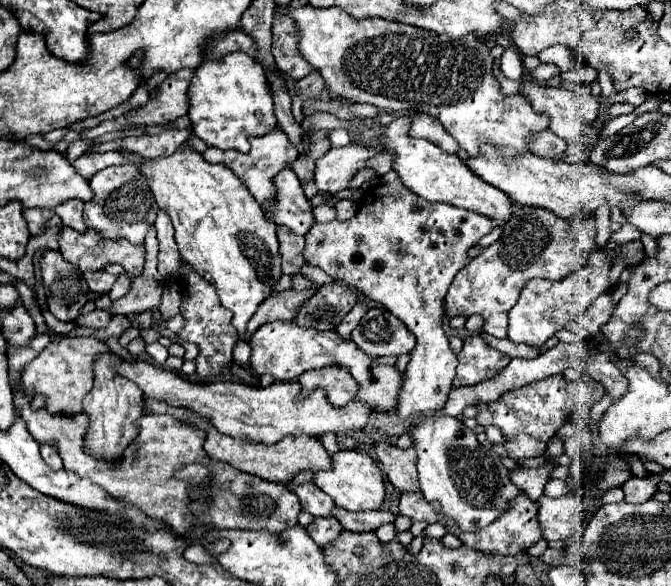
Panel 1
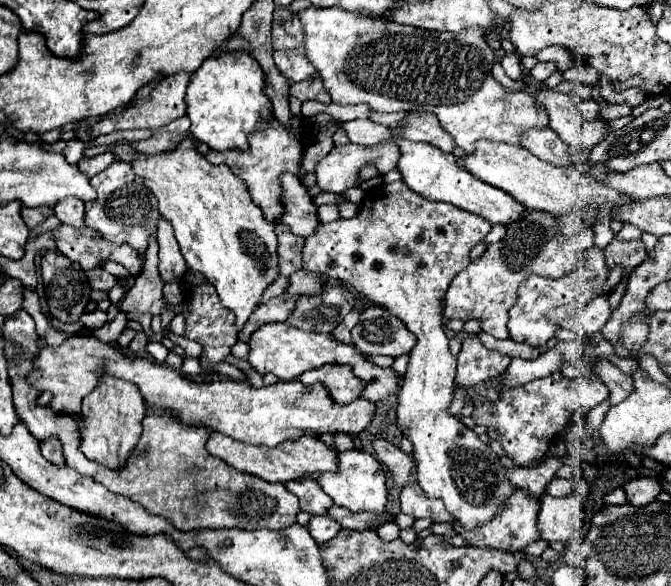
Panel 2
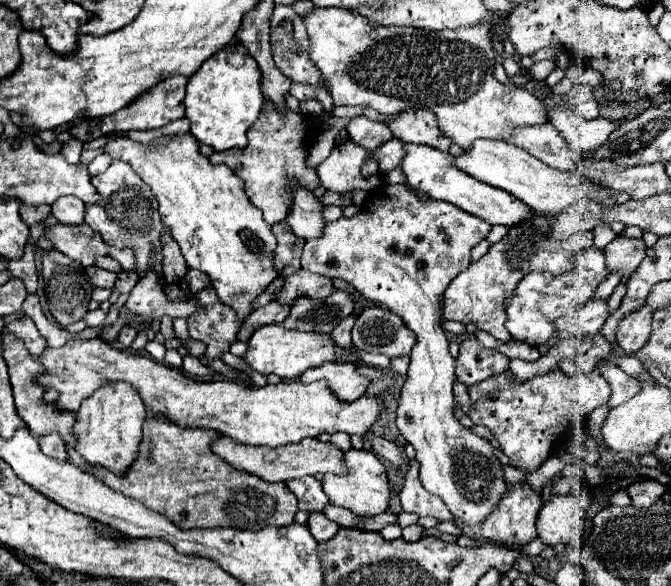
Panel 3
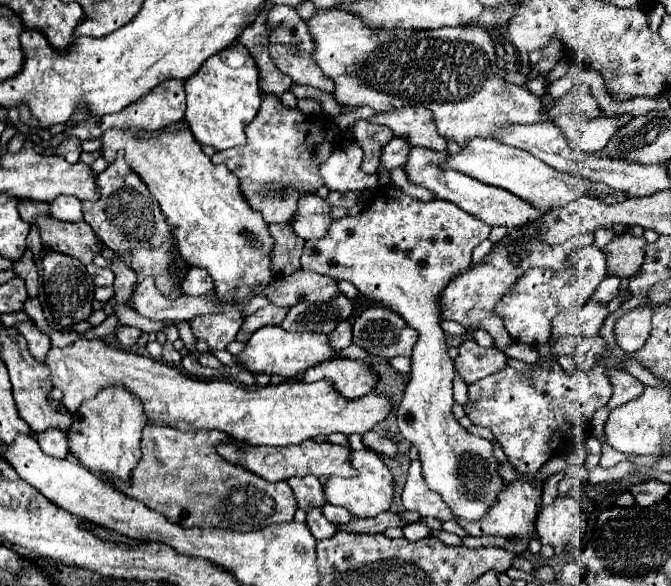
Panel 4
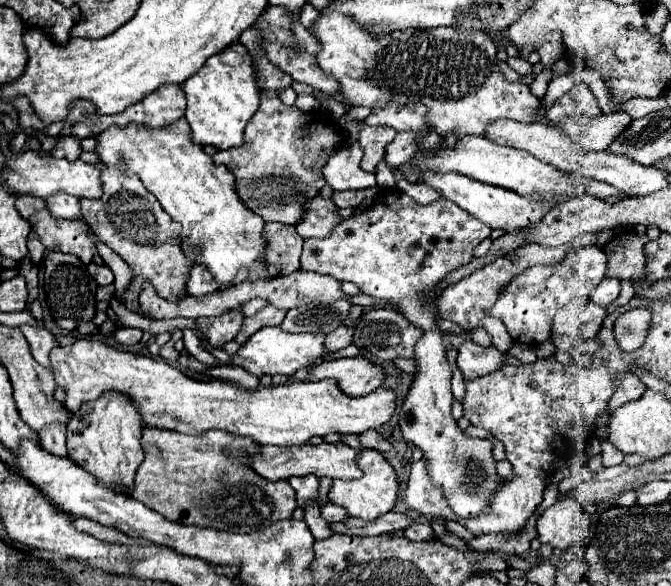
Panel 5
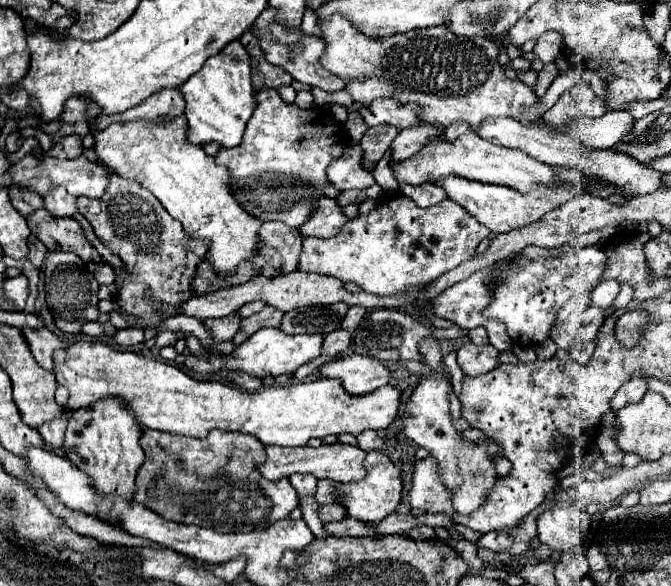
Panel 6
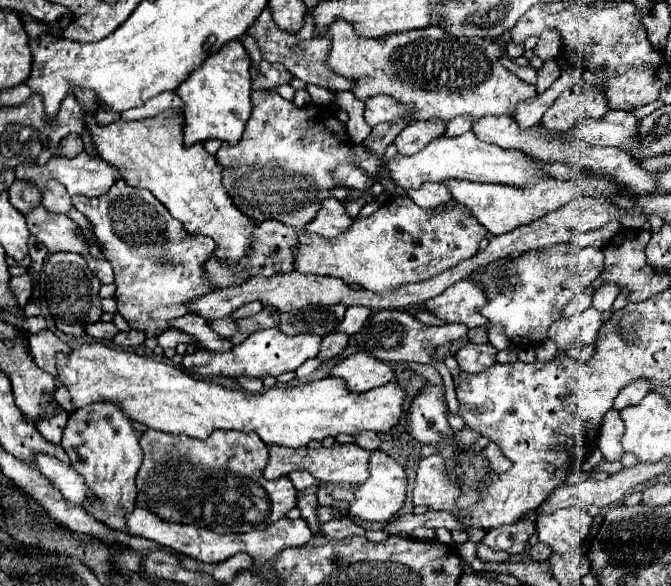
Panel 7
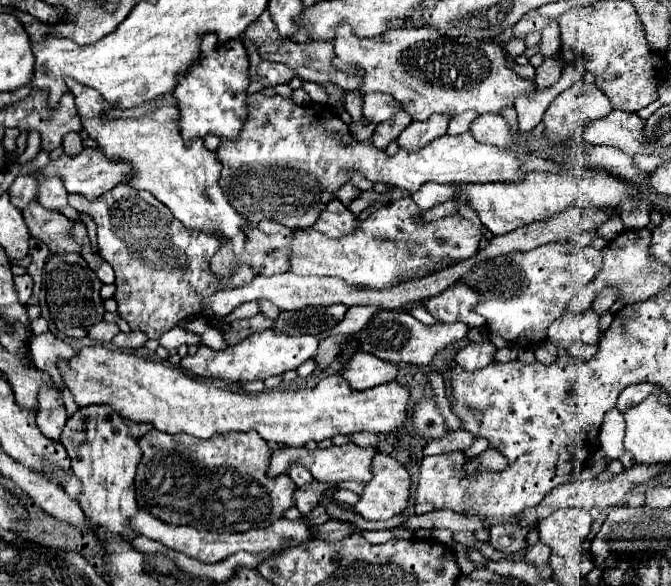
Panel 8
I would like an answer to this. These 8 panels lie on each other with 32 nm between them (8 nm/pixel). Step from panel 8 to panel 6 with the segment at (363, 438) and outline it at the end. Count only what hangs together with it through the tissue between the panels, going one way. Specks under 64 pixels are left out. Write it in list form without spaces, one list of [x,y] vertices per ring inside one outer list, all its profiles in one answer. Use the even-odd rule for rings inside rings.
[[[366,430],[366,432],[362,432],[362,434],[358,436],[358,446],[360,446],[362,450],[366,450],[366,452],[372,452],[372,450],[382,450],[384,440],[382,440],[376,432]]]

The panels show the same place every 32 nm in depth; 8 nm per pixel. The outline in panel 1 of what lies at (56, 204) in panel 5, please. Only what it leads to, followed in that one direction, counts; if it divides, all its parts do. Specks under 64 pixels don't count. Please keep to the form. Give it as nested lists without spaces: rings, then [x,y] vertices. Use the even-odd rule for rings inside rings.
[[[66,200],[60,206],[56,206],[56,214],[60,216],[62,224],[84,232],[86,224],[84,224],[84,218],[82,218],[82,208],[84,208],[82,200]]]

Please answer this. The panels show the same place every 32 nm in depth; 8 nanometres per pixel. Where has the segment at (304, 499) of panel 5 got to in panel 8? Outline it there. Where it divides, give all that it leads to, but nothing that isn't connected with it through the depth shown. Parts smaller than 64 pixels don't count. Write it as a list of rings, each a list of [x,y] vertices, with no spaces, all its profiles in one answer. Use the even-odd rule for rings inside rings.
[[[290,466],[290,470],[288,470],[288,474],[290,474],[290,478],[294,480],[294,484],[296,486],[304,486],[304,484],[308,484],[308,482],[312,482],[314,478],[312,478],[312,474],[304,468],[304,466]]]

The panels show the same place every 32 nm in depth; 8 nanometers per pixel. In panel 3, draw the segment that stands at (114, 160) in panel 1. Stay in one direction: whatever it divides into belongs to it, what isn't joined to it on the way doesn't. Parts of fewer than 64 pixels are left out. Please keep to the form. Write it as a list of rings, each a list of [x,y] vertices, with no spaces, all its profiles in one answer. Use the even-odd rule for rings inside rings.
[[[100,154],[100,156],[96,156],[96,158],[94,158],[94,160],[88,164],[88,170],[90,170],[90,174],[92,174],[92,176],[96,176],[96,174],[104,172],[108,164],[110,164],[108,154]]]

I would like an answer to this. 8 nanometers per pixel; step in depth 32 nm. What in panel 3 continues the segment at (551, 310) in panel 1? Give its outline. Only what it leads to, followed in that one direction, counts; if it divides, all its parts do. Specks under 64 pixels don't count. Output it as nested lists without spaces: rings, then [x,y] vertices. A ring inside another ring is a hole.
[[[594,246],[574,254],[574,268],[570,272],[562,272],[558,276],[544,272],[526,274],[526,278],[522,278],[520,284],[516,286],[512,298],[504,302],[504,312],[508,316],[506,330],[518,342],[526,342],[530,346],[546,344],[548,338],[554,334],[554,320],[558,316],[564,316],[572,308],[584,306],[588,300],[592,300],[598,284],[604,278],[606,278],[604,252]]]

